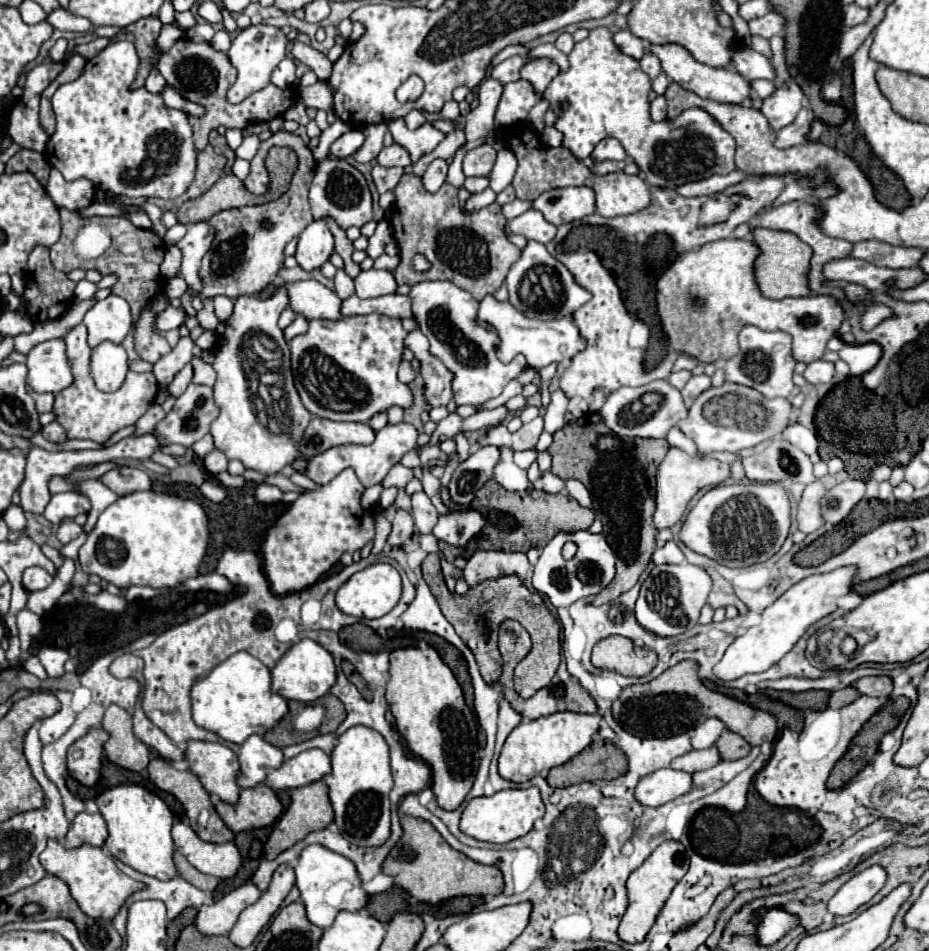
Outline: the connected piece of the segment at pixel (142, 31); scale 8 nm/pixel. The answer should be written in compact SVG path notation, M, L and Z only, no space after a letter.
M146 16L146 18L140 18L138 22L126 26L120 30L120 34L116 36L116 40L130 40L136 50L138 50L138 56L142 60L140 64L140 70L138 70L138 76L136 76L136 82L132 84L132 88L138 88L144 84L148 72L150 72L150 62L154 58L154 40L158 38L160 34L160 18L158 16Z

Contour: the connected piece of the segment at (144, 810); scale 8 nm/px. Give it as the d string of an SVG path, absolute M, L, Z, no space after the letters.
M122 784L102 792L96 798L96 804L108 824L108 840L104 842L106 852L132 866L134 870L158 880L170 880L178 874L172 860L174 840L170 836L174 816L156 794L136 784Z

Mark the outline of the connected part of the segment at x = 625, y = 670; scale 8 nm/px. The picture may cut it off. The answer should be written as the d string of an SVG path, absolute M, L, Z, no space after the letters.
M608 636L592 650L592 664L596 668L608 668L624 676L646 676L656 662L654 650L640 648L622 636Z

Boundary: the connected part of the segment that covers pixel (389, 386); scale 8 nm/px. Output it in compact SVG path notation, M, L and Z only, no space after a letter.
M382 314L348 316L344 318L344 328L336 328L336 322L330 320L310 320L308 332L290 340L294 382L304 406L312 412L312 416L328 420L346 420L346 422L368 422L376 412L388 410L394 404L408 408L412 404L412 392L406 384L398 382L396 378L406 336L408 332L402 328L400 320L386 318Z

